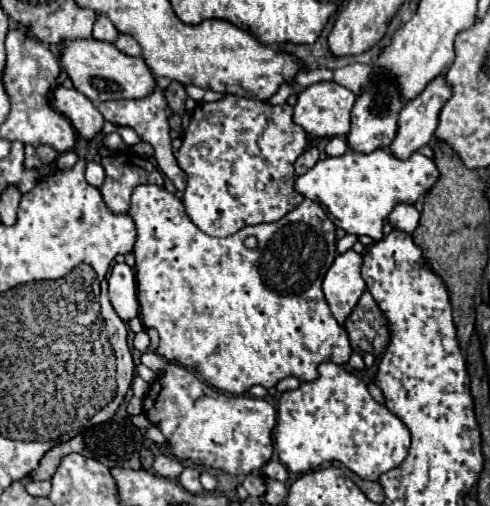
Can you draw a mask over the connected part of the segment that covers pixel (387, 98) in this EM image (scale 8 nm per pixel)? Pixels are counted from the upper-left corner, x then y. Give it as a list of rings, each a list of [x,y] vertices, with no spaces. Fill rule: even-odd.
[[[375,73],[367,85],[363,87],[361,95],[357,97],[353,111],[351,111],[351,131],[347,135],[347,143],[353,151],[371,153],[375,149],[387,149],[397,135],[399,127],[399,113],[405,101],[401,97],[399,85],[395,83],[393,75],[389,73]]]

